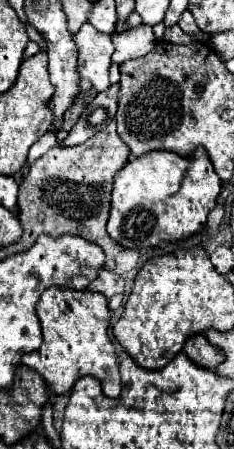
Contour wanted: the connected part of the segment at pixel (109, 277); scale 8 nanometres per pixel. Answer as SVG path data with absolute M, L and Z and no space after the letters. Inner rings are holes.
M100 269L98 277L88 285L88 291L98 291L106 299L110 299L110 297L114 297L114 295L118 295L118 293L124 291L124 281L114 271Z

